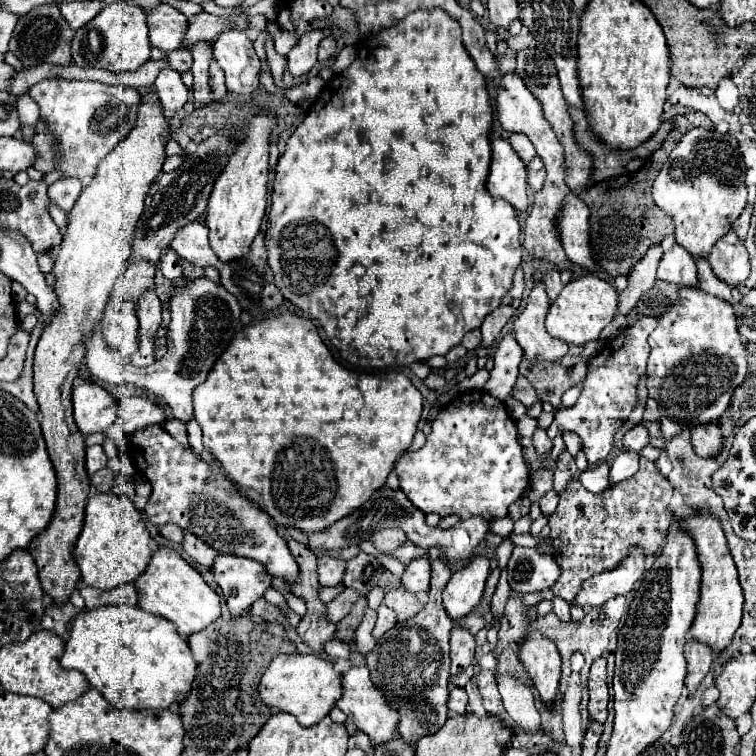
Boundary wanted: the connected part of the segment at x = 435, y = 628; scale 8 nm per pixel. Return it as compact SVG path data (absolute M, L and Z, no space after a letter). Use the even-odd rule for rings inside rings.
M436 559L432 561L432 579L428 603L422 611L402 623L396 623L378 639L376 647L364 655L366 667L372 673L372 683L384 691L386 703L398 709L398 733L406 743L416 743L424 735L436 733L448 719L448 679L450 679L450 631L454 623L442 609L442 589L450 579L450 567Z

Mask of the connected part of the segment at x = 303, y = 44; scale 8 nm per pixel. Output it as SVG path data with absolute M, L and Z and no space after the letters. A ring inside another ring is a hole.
M312 29L308 33L304 33L298 39L298 45L292 47L292 51L286 55L288 61L288 71L292 75L306 75L314 63L316 63L316 49L320 45L320 41L326 37L326 33L322 29Z

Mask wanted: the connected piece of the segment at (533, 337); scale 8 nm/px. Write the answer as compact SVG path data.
M538 283L530 291L526 307L514 321L512 335L530 363L560 361L568 351L568 345L564 341L558 341L550 337L550 333L546 333L544 315L548 313L548 307L550 299L546 295L546 289L542 283Z

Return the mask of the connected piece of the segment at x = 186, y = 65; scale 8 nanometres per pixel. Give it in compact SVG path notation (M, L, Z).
M178 49L178 51L172 51L168 53L168 67L184 73L184 71L190 71L190 65L192 65L192 53L188 49Z

